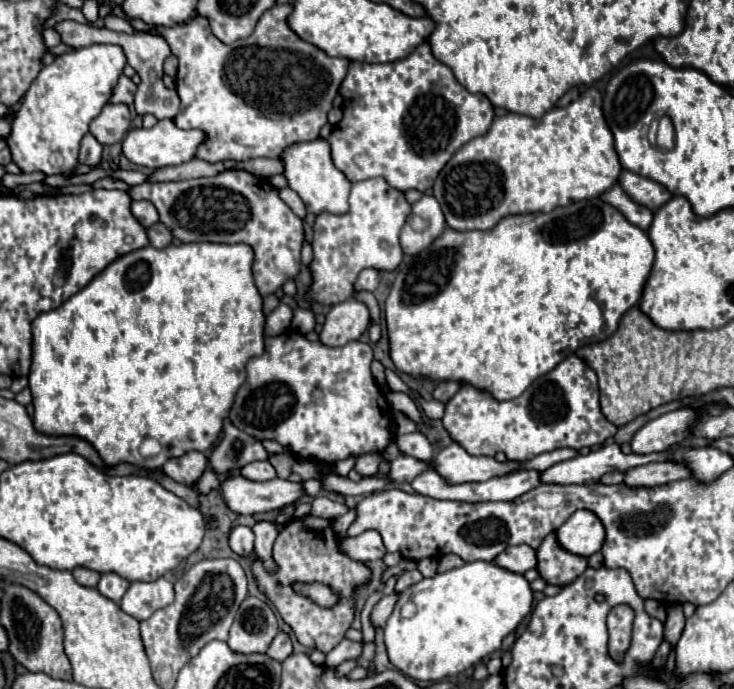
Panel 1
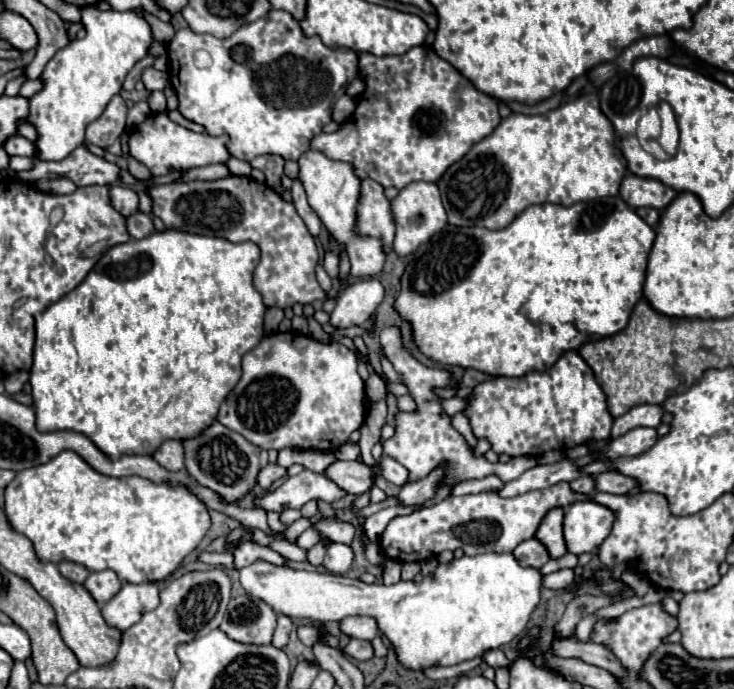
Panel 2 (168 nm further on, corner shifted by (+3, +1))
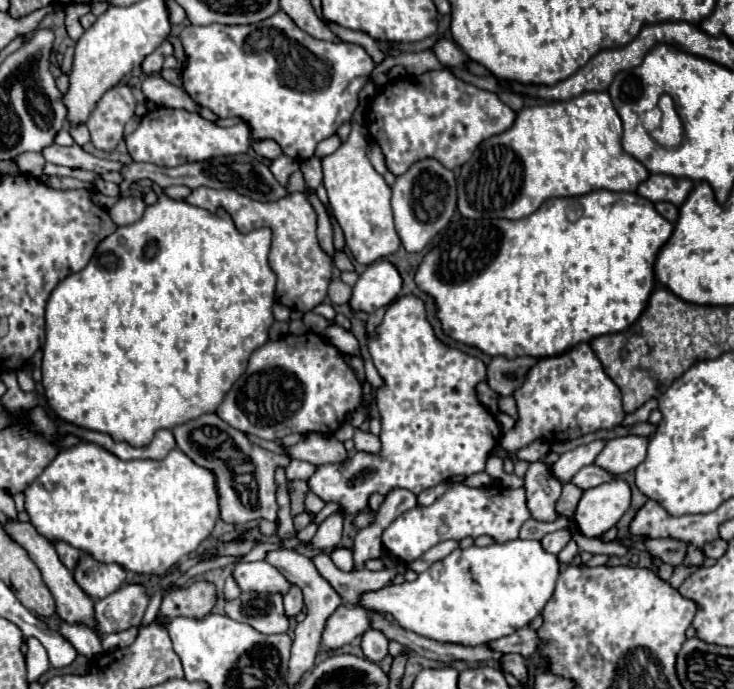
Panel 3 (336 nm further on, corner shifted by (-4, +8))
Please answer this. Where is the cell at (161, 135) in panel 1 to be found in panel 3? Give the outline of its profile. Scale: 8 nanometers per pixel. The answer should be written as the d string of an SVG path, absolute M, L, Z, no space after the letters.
M158 107L148 111L138 129L126 137L128 153L134 161L154 163L160 167L178 167L182 163L206 161L210 157L222 155L238 155L250 149L250 129L246 123L238 123L232 127L220 127L212 121L202 119L198 113L190 113L184 109L166 109Z

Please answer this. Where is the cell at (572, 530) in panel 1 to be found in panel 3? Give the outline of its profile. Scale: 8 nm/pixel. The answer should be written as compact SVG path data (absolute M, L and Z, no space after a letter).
M612 479L582 493L574 519L586 537L600 537L612 529L630 507L630 485L624 479Z

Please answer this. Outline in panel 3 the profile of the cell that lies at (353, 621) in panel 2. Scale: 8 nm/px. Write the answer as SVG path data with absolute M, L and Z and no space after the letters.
M340 605L326 621L320 639L320 651L330 653L340 649L342 645L350 643L354 637L362 635L368 627L370 627L370 619L362 607Z

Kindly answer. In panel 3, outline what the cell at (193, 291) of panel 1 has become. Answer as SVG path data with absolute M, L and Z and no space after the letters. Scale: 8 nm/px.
M153 183L152 189L158 199L154 205L146 205L142 219L136 221L134 225L118 227L114 233L102 239L88 265L78 273L68 275L54 287L46 305L46 341L42 347L44 351L42 385L44 385L46 401L50 409L56 413L56 417L84 429L108 433L114 441L126 441L132 447L148 445L158 429L172 429L186 421L198 419L204 413L214 413L222 403L226 391L246 371L252 351L268 341L268 329L274 323L272 305L274 305L276 275L268 265L268 251L272 239L270 229L262 227L244 235L236 229L234 221L224 209L220 209L218 213L210 213L182 199L170 199L164 193L164 189L156 183Z

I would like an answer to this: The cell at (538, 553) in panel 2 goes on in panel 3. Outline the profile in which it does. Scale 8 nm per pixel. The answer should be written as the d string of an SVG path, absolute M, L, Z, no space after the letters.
M560 529L560 531L554 531L554 533L548 533L544 539L542 539L542 545L546 551L550 553L560 553L568 541L570 541L570 531L568 529Z

